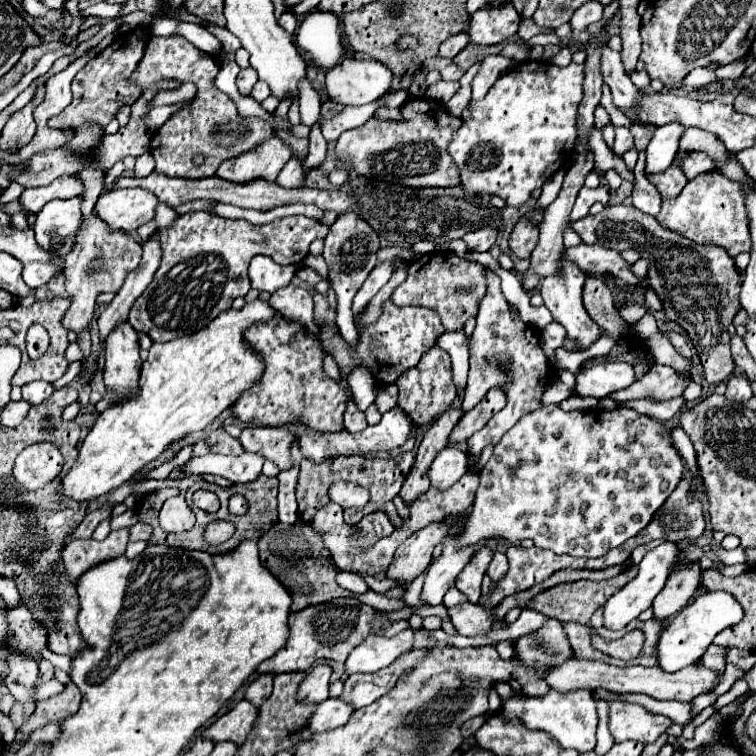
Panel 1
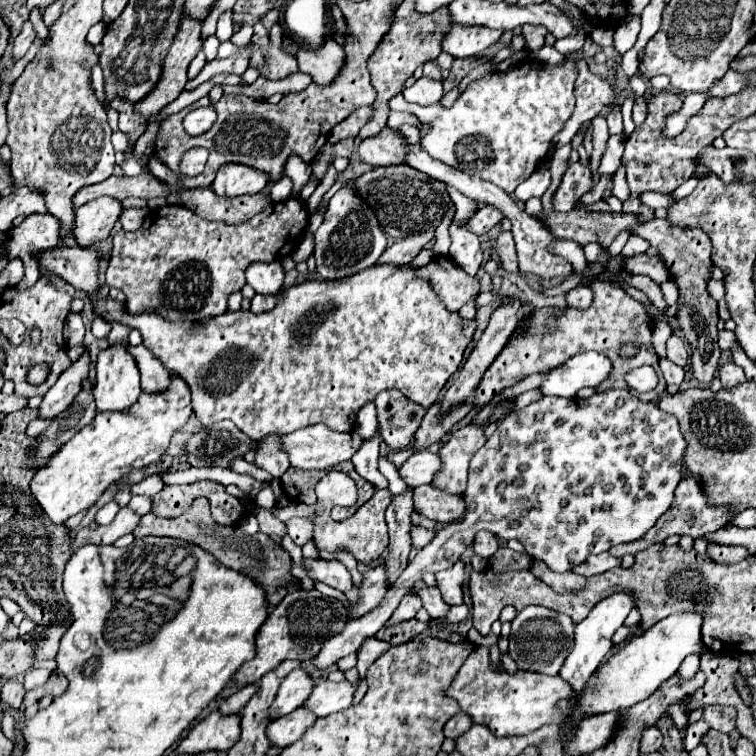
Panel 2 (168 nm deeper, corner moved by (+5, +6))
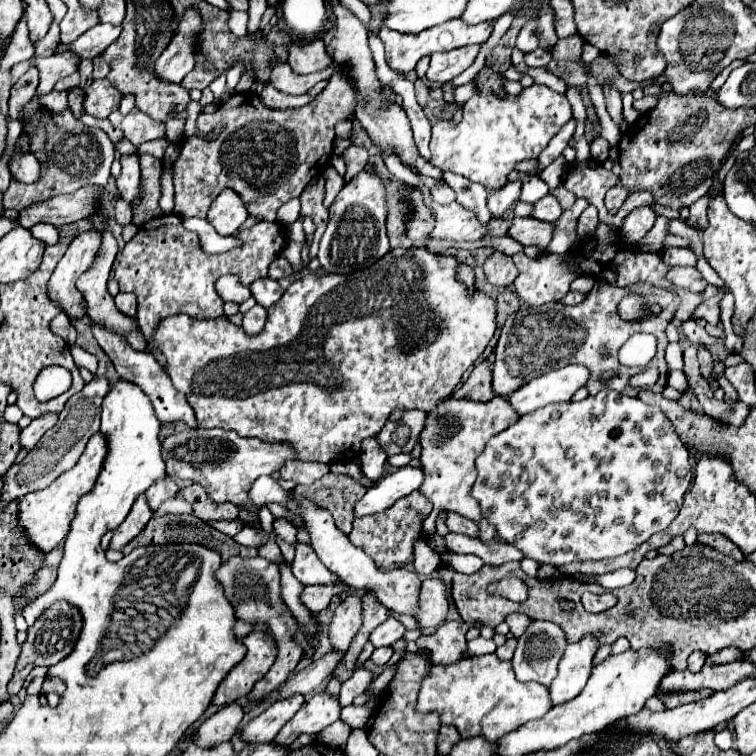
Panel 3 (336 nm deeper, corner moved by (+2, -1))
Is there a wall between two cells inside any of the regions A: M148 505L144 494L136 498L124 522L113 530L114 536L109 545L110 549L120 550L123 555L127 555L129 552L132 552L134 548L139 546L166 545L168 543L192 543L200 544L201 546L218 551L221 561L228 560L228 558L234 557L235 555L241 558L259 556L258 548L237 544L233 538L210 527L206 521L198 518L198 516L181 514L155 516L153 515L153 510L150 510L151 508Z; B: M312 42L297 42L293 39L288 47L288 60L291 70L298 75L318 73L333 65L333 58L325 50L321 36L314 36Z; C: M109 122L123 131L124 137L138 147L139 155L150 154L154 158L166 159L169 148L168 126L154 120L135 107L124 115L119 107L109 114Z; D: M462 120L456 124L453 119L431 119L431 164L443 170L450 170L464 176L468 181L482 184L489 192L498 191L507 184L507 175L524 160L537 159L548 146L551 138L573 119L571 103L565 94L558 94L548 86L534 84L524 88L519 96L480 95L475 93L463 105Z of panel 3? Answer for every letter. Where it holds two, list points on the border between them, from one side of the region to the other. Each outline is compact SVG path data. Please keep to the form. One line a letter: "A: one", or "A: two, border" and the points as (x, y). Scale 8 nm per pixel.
A: two, border (153, 515), (138, 533), (121, 551)
B: one
C: two, border (167, 136), (149, 139), (137, 146)
D: one

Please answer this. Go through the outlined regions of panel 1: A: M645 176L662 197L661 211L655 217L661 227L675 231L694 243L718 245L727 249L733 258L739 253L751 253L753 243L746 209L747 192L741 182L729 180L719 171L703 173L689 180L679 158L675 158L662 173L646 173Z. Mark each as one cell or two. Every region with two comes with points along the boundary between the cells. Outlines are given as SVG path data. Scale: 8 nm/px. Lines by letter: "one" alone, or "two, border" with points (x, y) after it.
A: two, border (689, 180), (677, 196), (662, 200)

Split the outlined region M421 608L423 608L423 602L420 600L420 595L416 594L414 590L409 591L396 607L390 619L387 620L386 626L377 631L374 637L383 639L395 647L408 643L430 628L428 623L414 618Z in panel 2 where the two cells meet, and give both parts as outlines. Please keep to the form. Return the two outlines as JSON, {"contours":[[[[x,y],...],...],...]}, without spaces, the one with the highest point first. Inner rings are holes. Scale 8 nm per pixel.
{"contours":[[[[414,590],[409,591],[403,597],[398,607],[396,607],[390,619],[387,620],[386,626],[392,626],[405,620],[413,619],[421,608],[423,608],[423,602],[420,600],[420,595],[416,594]]],[[[413,618],[392,626],[384,626],[377,631],[374,637],[383,639],[396,647],[397,645],[408,643],[411,639],[416,638],[417,635],[428,628],[430,628],[428,623]]]]}

